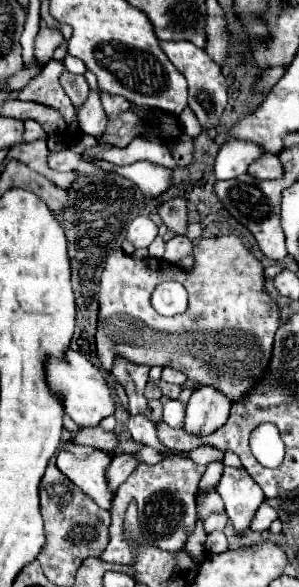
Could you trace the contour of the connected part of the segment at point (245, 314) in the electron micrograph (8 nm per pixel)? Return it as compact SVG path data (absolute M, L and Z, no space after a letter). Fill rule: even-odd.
M217 236L203 238L193 248L195 266L193 270L183 270L177 264L157 258L133 258L121 248L115 250L105 264L99 290L99 322L97 322L97 356L107 372L111 372L113 358L123 356L135 364L149 366L173 366L183 372L195 384L209 384L223 392L229 402L239 402L255 388L263 378L273 352L273 336L281 326L281 314L269 294L263 292L265 272L263 264L251 254L249 248L237 236ZM165 280L175 280L189 292L189 308L181 316L165 318L151 306L153 288Z

